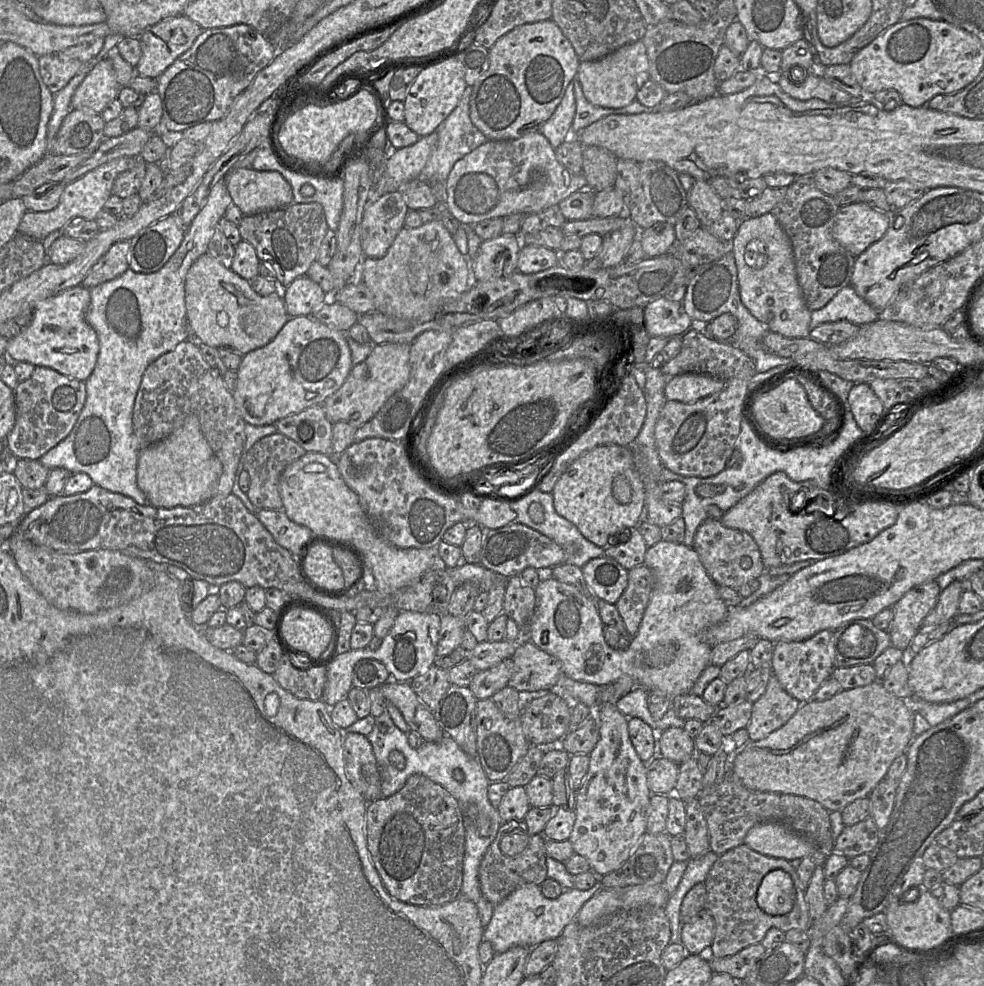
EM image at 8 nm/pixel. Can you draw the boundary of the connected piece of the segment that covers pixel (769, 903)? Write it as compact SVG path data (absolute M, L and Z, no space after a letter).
M773 870L762 880L757 891L758 906L768 915L788 914L797 901L797 890L790 875Z

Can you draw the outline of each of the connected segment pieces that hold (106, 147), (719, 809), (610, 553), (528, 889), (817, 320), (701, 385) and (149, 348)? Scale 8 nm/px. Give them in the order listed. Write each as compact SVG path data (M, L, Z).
M134 128L121 136L105 139L87 160L66 175L62 183L68 184L116 158L139 158L143 147L153 135L154 130Z
M732 758L722 781L714 786L704 786L698 794L697 799L700 802L708 824L710 850L717 855L722 855L728 850L741 845L744 843L745 836L752 827L769 821L776 821L787 825L798 834L810 840L817 848L827 849L828 851L833 850L835 841L832 839L830 811L819 802L807 797L795 794L760 792L746 788L732 771Z
M634 527L633 529L625 529L630 530L630 538L628 541L624 543L619 543L616 539L613 539L604 549L604 554L608 558L614 559L617 563L619 563L626 570L630 570L634 567L643 565L645 553L647 551L647 546L642 535L639 533L638 527Z
M601 879L588 890L579 890L576 888L564 889L562 894L555 898L546 898L538 885L527 883L516 888L509 896L494 907L493 915L490 922L484 927L483 941L489 942L495 954L505 952L516 946L534 948L540 943L547 940L556 940L564 928L575 920L582 906L592 898L602 888Z
M846 285L824 307L811 311L810 330L822 323L840 320L861 326L878 317L879 312L859 297L851 285Z
M683 373L671 378L665 386L667 400L694 403L699 399L718 393L726 381L707 374Z
M224 178L214 185L205 206L185 230L181 245L160 270L143 274L128 268L119 277L90 288L91 300L85 319L98 336L100 348L97 361L92 374L85 381L86 401L75 426L64 440L39 459L43 466L49 470L64 468L72 474L86 473L95 485L128 496L140 505L148 504L145 494L137 485L139 453L132 423L135 398L146 368L191 335L185 305L185 278L192 264L208 253L208 244L215 229L232 203Z

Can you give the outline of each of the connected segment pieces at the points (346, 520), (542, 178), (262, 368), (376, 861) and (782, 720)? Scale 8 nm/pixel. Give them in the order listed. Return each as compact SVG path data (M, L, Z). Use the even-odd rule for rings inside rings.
M306 452L282 472L279 491L282 510L291 521L309 528L313 533L346 539L357 546L369 570L370 585L380 591L394 593L418 580L428 570L446 568L437 547L401 549L384 540L362 508L357 494L344 482L334 458Z
M537 130L513 140L487 140L454 164L445 187L453 217L475 225L511 214L539 213L588 185L583 174L573 174L557 161L555 149Z
M299 316L299 317L290 317L285 326L280 330L277 336L271 341L269 344L262 348L255 349L244 356L242 356L242 360L237 371L237 387L232 393L235 406L238 410L239 415L243 418L243 420L250 425L253 426L267 426L271 425L278 420L285 418L289 415L297 414L309 407L314 405L321 404L327 397L334 394L344 383L346 378L348 377L350 370L353 365L351 362L351 352L347 343L345 333L342 333L338 330L332 329L321 322L315 320L311 316ZM307 391L311 391L315 396L313 398L307 399L306 393Z
M415 774L392 796L369 802L365 832L373 865L393 899L417 906L440 906L461 895L464 813L439 784Z
M772 673L766 691L753 703L747 725L751 741L761 740L779 729L797 712L800 701L789 695Z

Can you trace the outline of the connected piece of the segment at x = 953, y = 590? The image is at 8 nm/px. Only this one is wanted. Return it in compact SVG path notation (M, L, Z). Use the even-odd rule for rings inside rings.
M953 581L945 589L941 590L935 607L922 623L923 627L952 622L959 613L960 597L966 588L967 583Z

